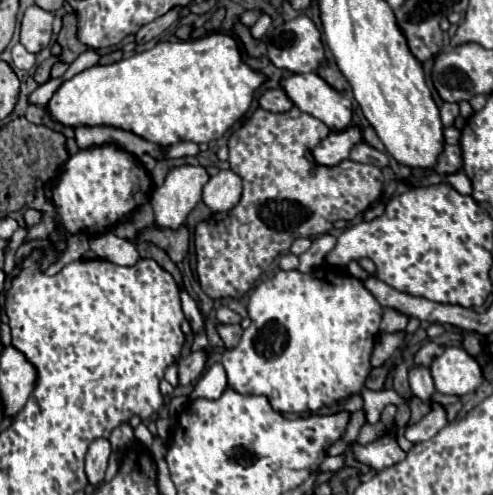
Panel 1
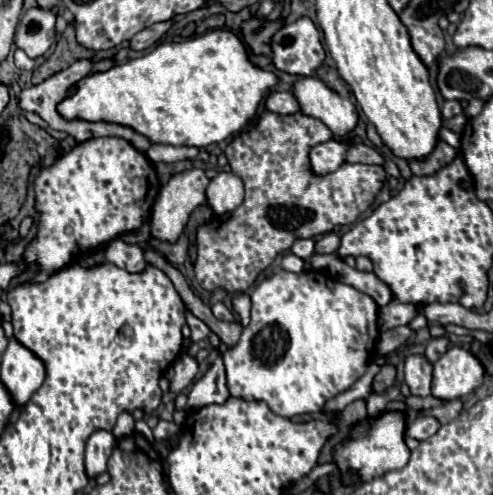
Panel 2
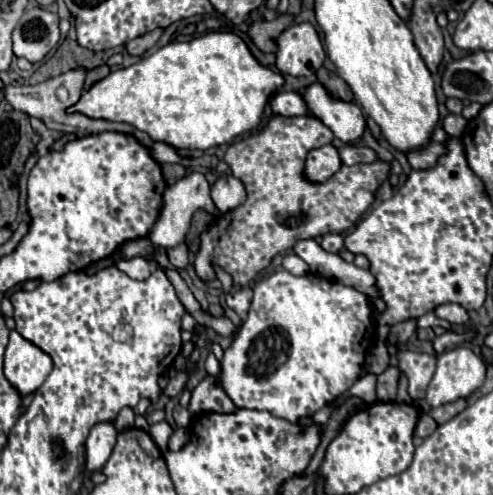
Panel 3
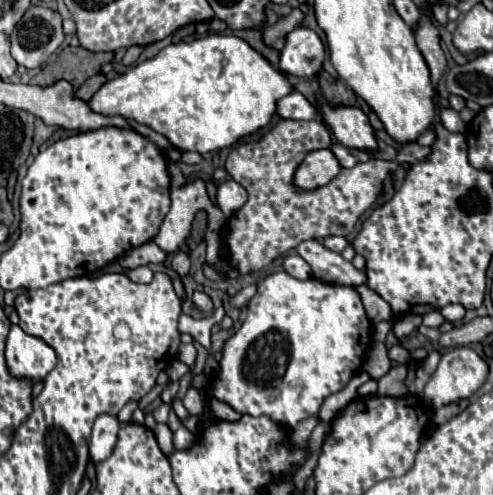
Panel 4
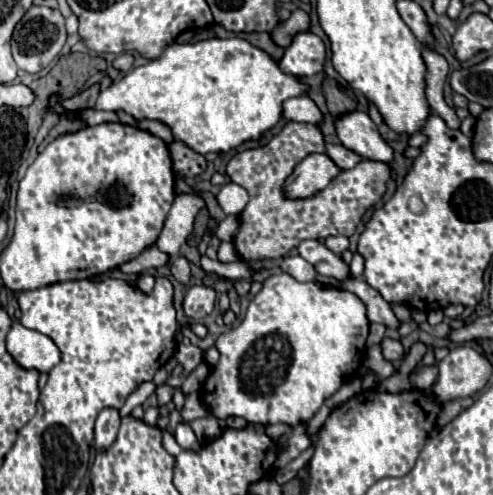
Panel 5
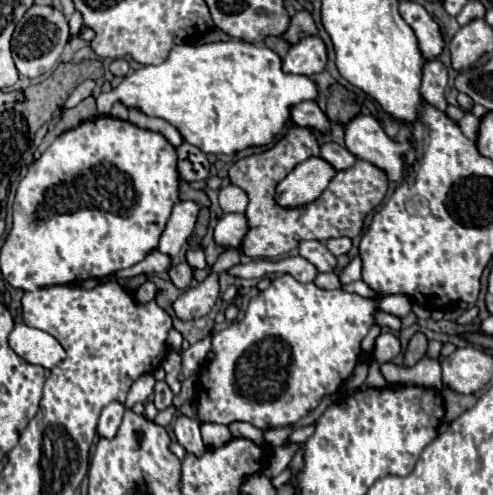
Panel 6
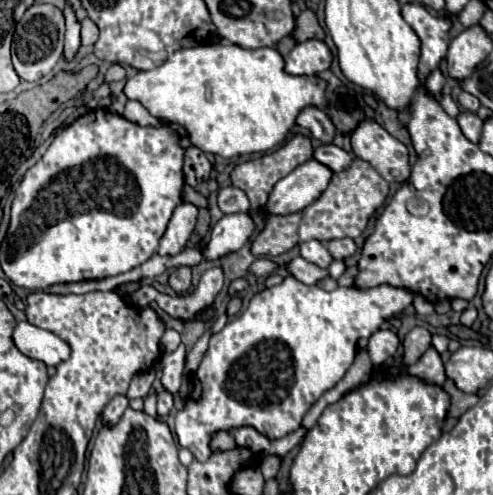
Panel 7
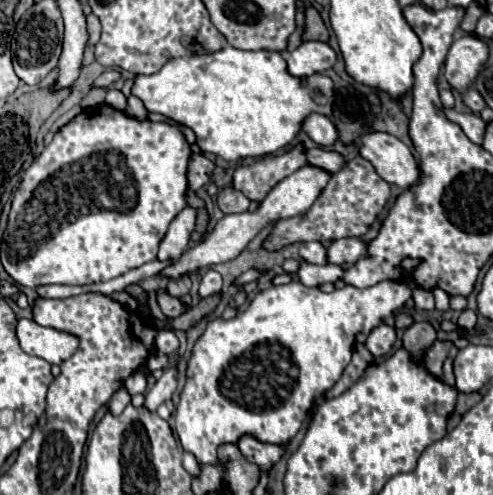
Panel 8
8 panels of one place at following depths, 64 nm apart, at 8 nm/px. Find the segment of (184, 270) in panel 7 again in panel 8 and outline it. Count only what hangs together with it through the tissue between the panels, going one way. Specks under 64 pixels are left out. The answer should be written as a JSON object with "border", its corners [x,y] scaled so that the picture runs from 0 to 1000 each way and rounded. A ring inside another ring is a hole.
{"border":[[[373,554],[373,558],[365,558],[365,562],[349,562],[349,566],[341,570],[337,586],[341,586],[345,598],[353,598],[353,602],[369,602],[373,594],[385,590],[385,558]]]}

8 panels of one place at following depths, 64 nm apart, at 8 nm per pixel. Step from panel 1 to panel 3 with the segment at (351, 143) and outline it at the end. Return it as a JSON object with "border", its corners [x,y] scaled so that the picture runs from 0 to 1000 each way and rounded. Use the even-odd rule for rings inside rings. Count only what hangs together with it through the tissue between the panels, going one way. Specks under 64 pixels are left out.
{"border":[[[661,291],[625,307],[617,352],[633,368],[657,368],[669,356],[677,356],[690,343],[690,335],[694,335],[694,323],[690,323],[686,299],[677,299],[673,291]]]}

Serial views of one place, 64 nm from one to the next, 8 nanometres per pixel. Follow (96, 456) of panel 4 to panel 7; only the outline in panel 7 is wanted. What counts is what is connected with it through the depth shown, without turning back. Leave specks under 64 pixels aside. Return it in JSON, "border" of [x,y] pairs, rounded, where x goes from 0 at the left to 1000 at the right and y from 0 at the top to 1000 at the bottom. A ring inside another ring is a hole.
{"border":[[[231,800],[231,804],[215,816],[215,824],[211,824],[211,832],[207,832],[207,861],[227,865],[227,861],[247,844],[247,836],[252,836],[256,824],[260,824],[260,804],[256,804],[256,800]]]}

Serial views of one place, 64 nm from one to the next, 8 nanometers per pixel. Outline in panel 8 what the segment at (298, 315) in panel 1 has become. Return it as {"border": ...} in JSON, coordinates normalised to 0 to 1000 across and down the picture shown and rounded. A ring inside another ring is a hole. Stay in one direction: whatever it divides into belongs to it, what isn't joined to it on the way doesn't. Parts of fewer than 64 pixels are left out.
{"border":[[[592,566],[584,574],[572,574],[572,578],[552,578],[535,590],[527,590],[503,618],[503,626],[495,626],[491,634],[475,638],[471,646],[430,646],[418,663],[418,671],[410,675],[410,683],[394,695],[394,707],[389,707],[389,723],[381,731],[381,756],[377,756],[377,780],[373,780],[373,792],[369,792],[369,804],[365,804],[365,816],[357,824],[357,873],[361,873],[361,885],[365,885],[365,897],[373,909],[389,913],[398,921],[398,929],[406,937],[434,937],[438,933],[438,905],[454,893],[479,893],[491,877],[515,877],[523,889],[531,893],[552,893],[552,897],[576,897],[584,889],[592,889],[600,881],[600,873],[609,869],[613,853],[621,848],[625,840],[625,828],[633,824],[637,808],[649,804],[661,788],[669,788],[694,760],[698,743],[710,735],[714,727],[714,703],[718,703],[718,687],[722,687],[722,675],[751,675],[763,659],[771,659],[779,651],[783,638],[791,634],[803,634],[807,626],[819,622],[819,614],[836,602],[836,582],[815,574],[815,570],[795,570],[795,566],[779,566],[763,578],[751,578],[751,582],[722,582],[722,578],[698,578],[690,586],[677,586],[669,594],[653,590],[649,582],[625,582],[617,578],[613,570],[604,566]]]}

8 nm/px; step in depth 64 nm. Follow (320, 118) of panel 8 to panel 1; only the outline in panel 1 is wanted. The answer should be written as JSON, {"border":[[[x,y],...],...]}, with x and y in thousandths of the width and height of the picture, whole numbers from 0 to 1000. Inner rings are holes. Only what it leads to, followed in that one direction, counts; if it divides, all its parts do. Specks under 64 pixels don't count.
{"border":[[[540,182],[540,186],[523,198],[523,210],[527,210],[535,222],[548,222],[548,226],[580,226],[584,218],[592,218],[588,198],[584,198],[572,182]]]}

